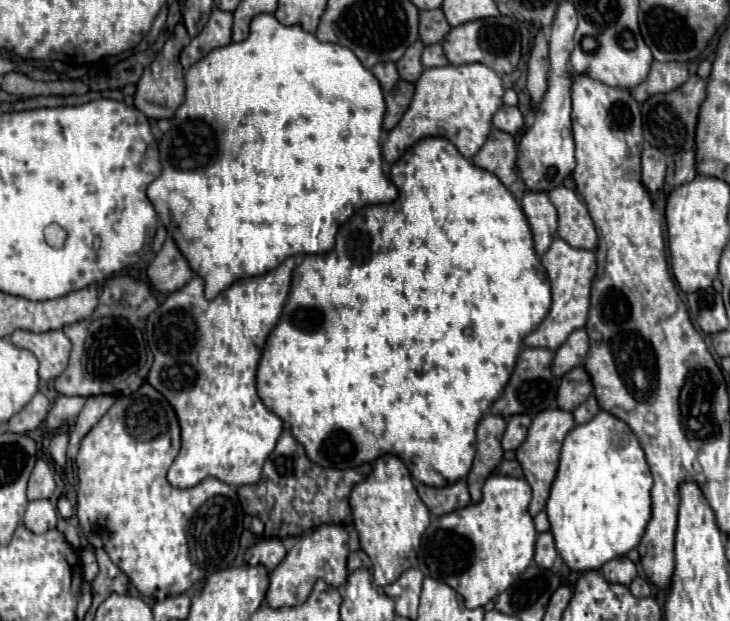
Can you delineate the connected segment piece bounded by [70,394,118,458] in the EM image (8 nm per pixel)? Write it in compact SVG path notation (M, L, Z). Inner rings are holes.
M90 396L86 406L82 408L78 420L76 420L76 426L70 434L70 458L78 452L78 446L80 446L80 440L88 434L88 430L110 410L110 406L118 400L118 396Z

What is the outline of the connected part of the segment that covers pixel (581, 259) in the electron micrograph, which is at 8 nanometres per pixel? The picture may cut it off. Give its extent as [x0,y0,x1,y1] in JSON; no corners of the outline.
[524,238,596,350]

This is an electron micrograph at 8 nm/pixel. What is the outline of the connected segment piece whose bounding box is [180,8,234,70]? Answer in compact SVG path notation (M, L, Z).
M220 8L212 10L204 30L196 38L192 38L192 42L182 50L180 62L184 70L188 70L194 62L204 58L210 50L232 42L232 20L234 20L232 12L224 12Z

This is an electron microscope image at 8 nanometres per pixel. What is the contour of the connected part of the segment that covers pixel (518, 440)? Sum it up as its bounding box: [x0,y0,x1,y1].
[502,416,532,450]

